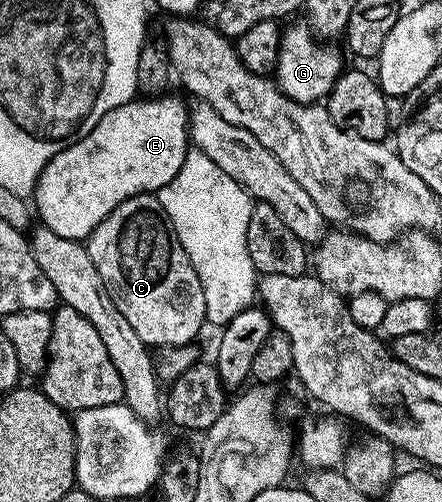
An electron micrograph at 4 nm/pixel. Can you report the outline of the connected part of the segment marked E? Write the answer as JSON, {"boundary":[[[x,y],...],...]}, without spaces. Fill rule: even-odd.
{"boundary":[[[149,96],[146,102],[134,100],[107,112],[86,138],[46,164],[31,195],[40,225],[51,228],[55,236],[81,242],[128,198],[153,194],[175,180],[191,149],[190,107],[167,97]]]}

